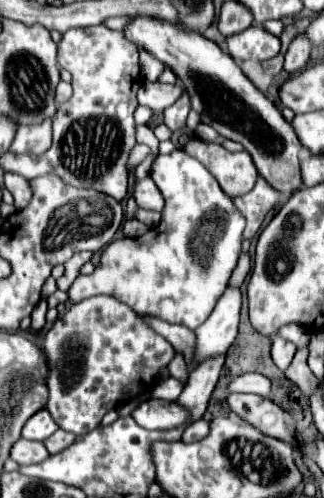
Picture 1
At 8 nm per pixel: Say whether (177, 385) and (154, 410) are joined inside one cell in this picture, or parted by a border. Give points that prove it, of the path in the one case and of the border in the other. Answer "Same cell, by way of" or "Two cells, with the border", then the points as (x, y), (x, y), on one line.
Two cells, with the border (151, 398), (156, 398), (164, 401), (175, 401)

